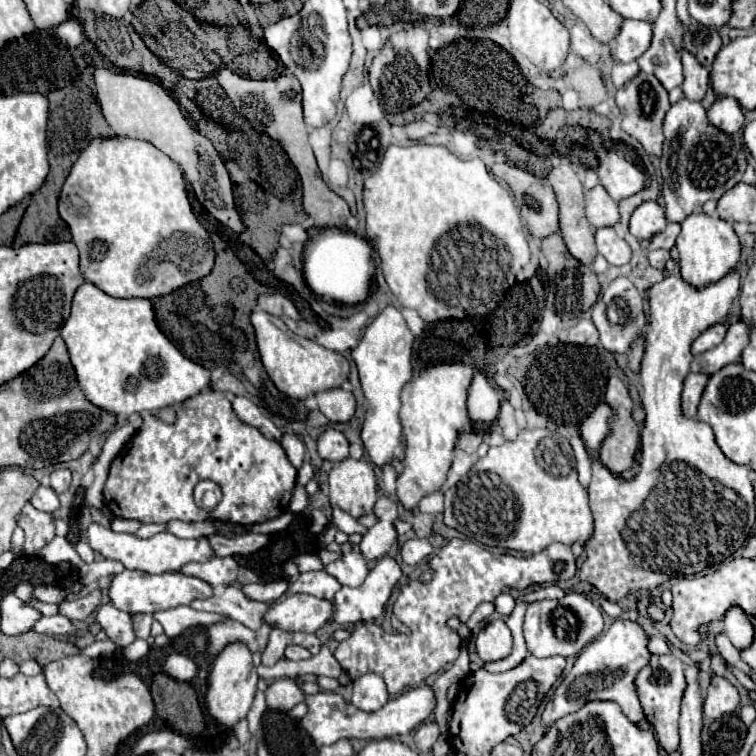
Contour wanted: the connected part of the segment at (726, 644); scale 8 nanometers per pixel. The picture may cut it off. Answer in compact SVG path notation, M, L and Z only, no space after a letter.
M719 634L715 642L717 642L717 648L719 648L721 656L723 656L731 666L735 666L737 670L741 670L741 672L745 672L745 674L751 674L749 664L745 664L745 662L743 662L741 652L731 644L731 640L729 640L725 634Z

